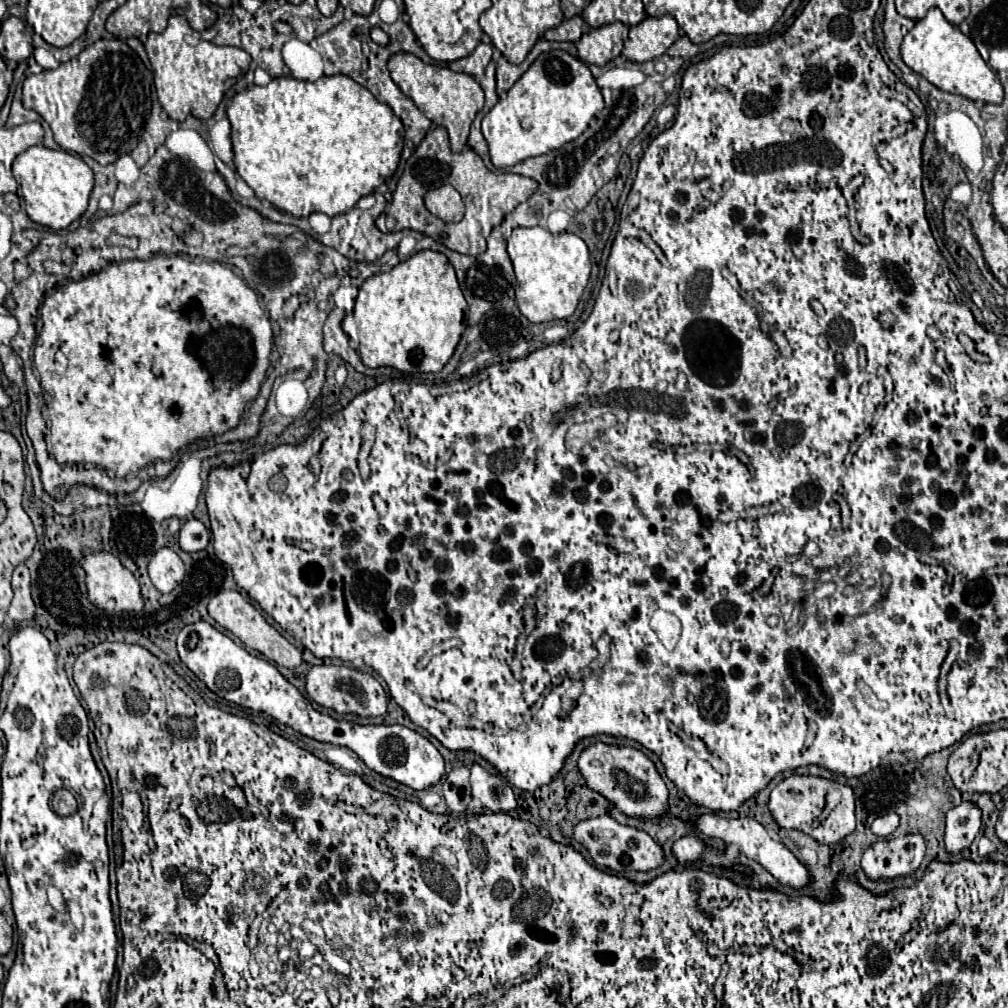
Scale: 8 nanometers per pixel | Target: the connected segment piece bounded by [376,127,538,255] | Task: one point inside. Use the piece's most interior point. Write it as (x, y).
(489, 195)

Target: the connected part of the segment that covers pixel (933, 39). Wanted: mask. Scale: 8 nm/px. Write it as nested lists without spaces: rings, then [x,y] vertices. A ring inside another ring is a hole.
[[[932,7],[924,19],[916,21],[914,29],[910,29],[902,41],[902,59],[904,63],[928,79],[932,85],[946,93],[964,95],[972,101],[996,103],[1000,105],[1004,99],[1004,91],[998,79],[998,73],[988,67],[978,53],[976,45],[966,37],[956,25],[948,23],[938,7]]]

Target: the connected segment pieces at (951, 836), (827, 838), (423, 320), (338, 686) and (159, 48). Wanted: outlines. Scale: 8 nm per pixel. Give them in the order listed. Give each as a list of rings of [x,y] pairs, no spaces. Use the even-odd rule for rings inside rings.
[[[970,801],[950,809],[946,813],[946,833],[944,833],[944,847],[948,855],[960,855],[964,849],[970,847],[974,837],[980,831],[982,813]]]
[[[792,775],[778,783],[768,801],[768,809],[782,829],[798,829],[814,837],[822,845],[840,843],[848,833],[856,829],[854,817],[854,793],[850,787],[840,785],[838,781],[828,781],[822,777],[804,777]]]
[[[424,249],[424,251],[418,251],[414,255],[410,255],[406,261],[400,261],[396,267],[392,267],[388,273],[376,273],[372,277],[368,277],[364,281],[364,285],[360,287],[360,293],[356,297],[356,303],[354,303],[354,319],[356,319],[356,325],[358,325],[358,335],[360,335],[360,347],[358,347],[358,353],[362,357],[362,363],[366,367],[394,367],[398,371],[404,371],[404,373],[436,373],[440,371],[452,357],[458,341],[460,341],[460,335],[464,331],[464,309],[466,309],[466,299],[460,291],[460,285],[456,281],[456,273],[454,273],[454,267],[450,265],[448,257],[444,253],[438,253],[438,251],[430,251],[430,249]]]
[[[316,665],[306,677],[306,693],[312,701],[326,709],[334,709],[336,713],[352,713],[358,717],[380,717],[386,713],[386,693],[382,685],[360,671],[352,671],[348,667],[338,665]]]
[[[172,15],[162,33],[148,33],[144,47],[154,69],[154,85],[160,105],[174,121],[184,121],[188,115],[210,119],[222,95],[248,71],[250,65],[250,57],[244,49],[214,45],[200,39],[200,33],[194,31],[182,15]]]

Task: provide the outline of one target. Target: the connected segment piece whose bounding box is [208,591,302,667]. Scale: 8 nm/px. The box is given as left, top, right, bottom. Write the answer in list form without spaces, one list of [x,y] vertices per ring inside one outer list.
[[[218,591],[210,603],[208,603],[208,615],[224,629],[234,633],[248,649],[254,649],[262,653],[266,659],[274,661],[280,667],[298,667],[302,663],[302,653],[286,641],[272,625],[266,623],[266,619],[238,593],[238,591]]]

